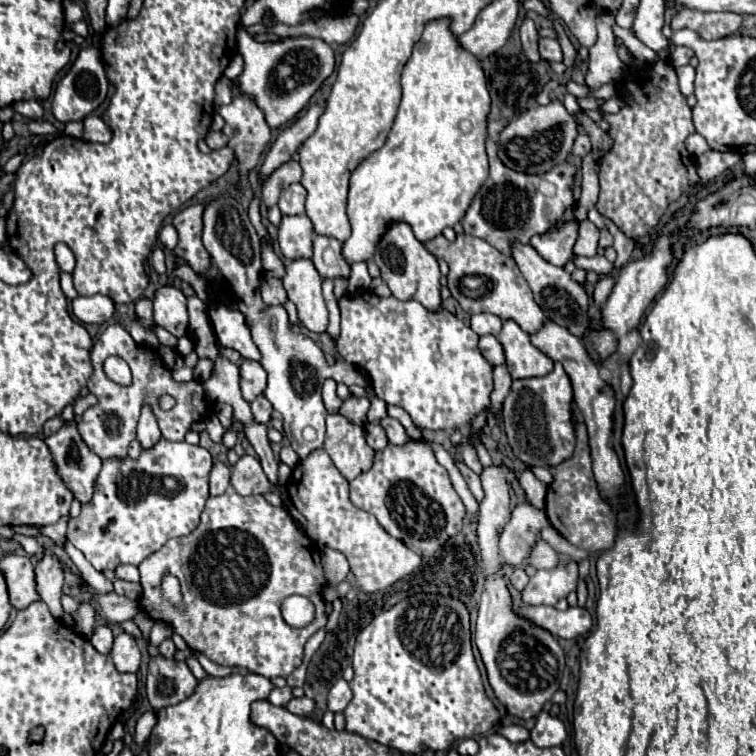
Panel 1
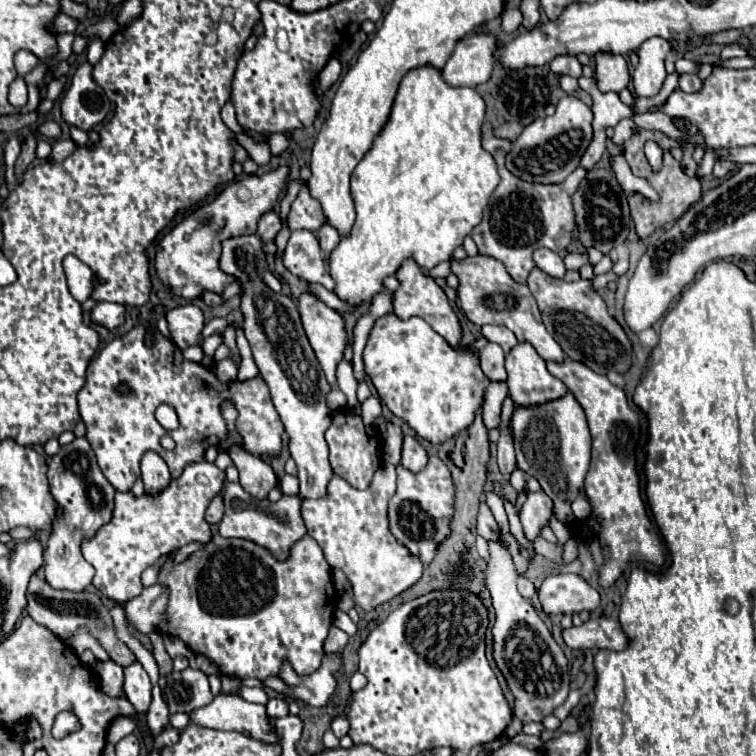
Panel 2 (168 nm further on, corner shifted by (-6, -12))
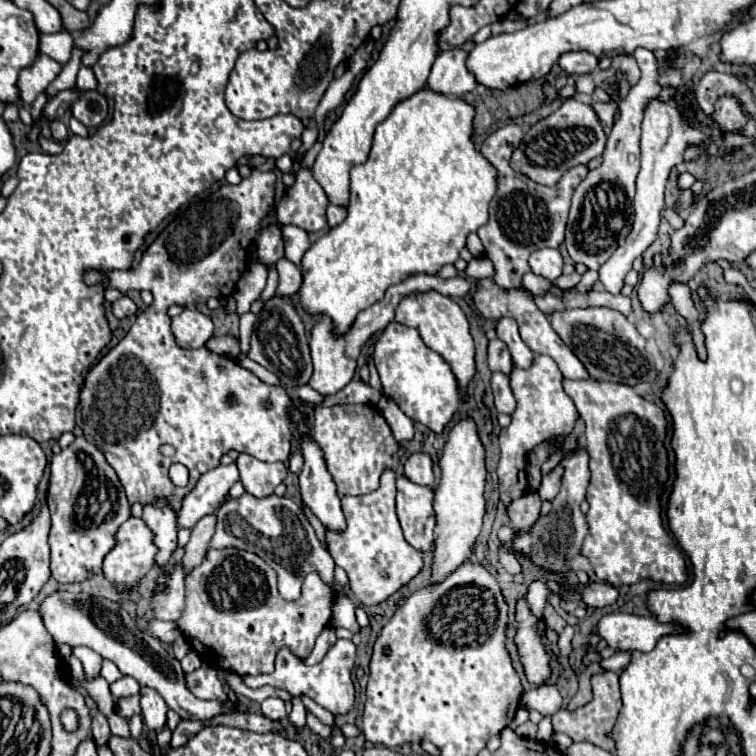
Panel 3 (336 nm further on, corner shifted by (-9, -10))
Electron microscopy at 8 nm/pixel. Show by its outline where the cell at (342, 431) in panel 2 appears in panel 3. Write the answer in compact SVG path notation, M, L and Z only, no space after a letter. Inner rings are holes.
M347 404L333 408L315 408L313 440L323 450L327 470L337 486L337 496L359 496L379 488L383 470L397 470L405 448L393 438L393 432L379 410L371 404Z

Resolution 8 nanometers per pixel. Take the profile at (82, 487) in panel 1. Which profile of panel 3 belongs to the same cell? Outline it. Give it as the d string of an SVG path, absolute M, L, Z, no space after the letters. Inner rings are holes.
M83 436L53 456L47 502L51 510L51 574L61 584L81 582L101 568L103 558L115 546L119 526L131 516L131 504L101 450Z

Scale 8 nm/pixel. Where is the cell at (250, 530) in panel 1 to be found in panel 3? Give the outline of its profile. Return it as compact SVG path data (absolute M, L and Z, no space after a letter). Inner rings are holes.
M237 548L209 550L203 564L197 566L191 574L187 574L185 588L187 606L183 616L177 620L177 626L191 640L193 648L199 652L203 662L221 670L235 672L239 676L271 674L275 656L281 648L289 648L299 658L309 656L317 636L331 620L331 606L335 600L329 586L315 572L307 574L307 578L303 580L303 594L299 600L283 600L277 592L275 570L271 570L271 566L267 566L267 562L263 562L257 554L243 552Z

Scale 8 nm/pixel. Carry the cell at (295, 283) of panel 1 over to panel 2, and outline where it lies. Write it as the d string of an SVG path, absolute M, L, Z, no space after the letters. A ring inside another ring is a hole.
M312 290L300 294L298 312L328 382L336 386L336 364L342 360L342 352L346 346L346 330L342 316L328 308L324 302L320 302L320 298Z

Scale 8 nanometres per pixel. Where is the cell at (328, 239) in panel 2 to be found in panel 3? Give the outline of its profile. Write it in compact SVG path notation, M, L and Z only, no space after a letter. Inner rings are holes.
M329 204L327 206L327 224L329 226L337 226L339 222L343 222L345 216L347 216L347 208L345 206L337 206L337 204Z

